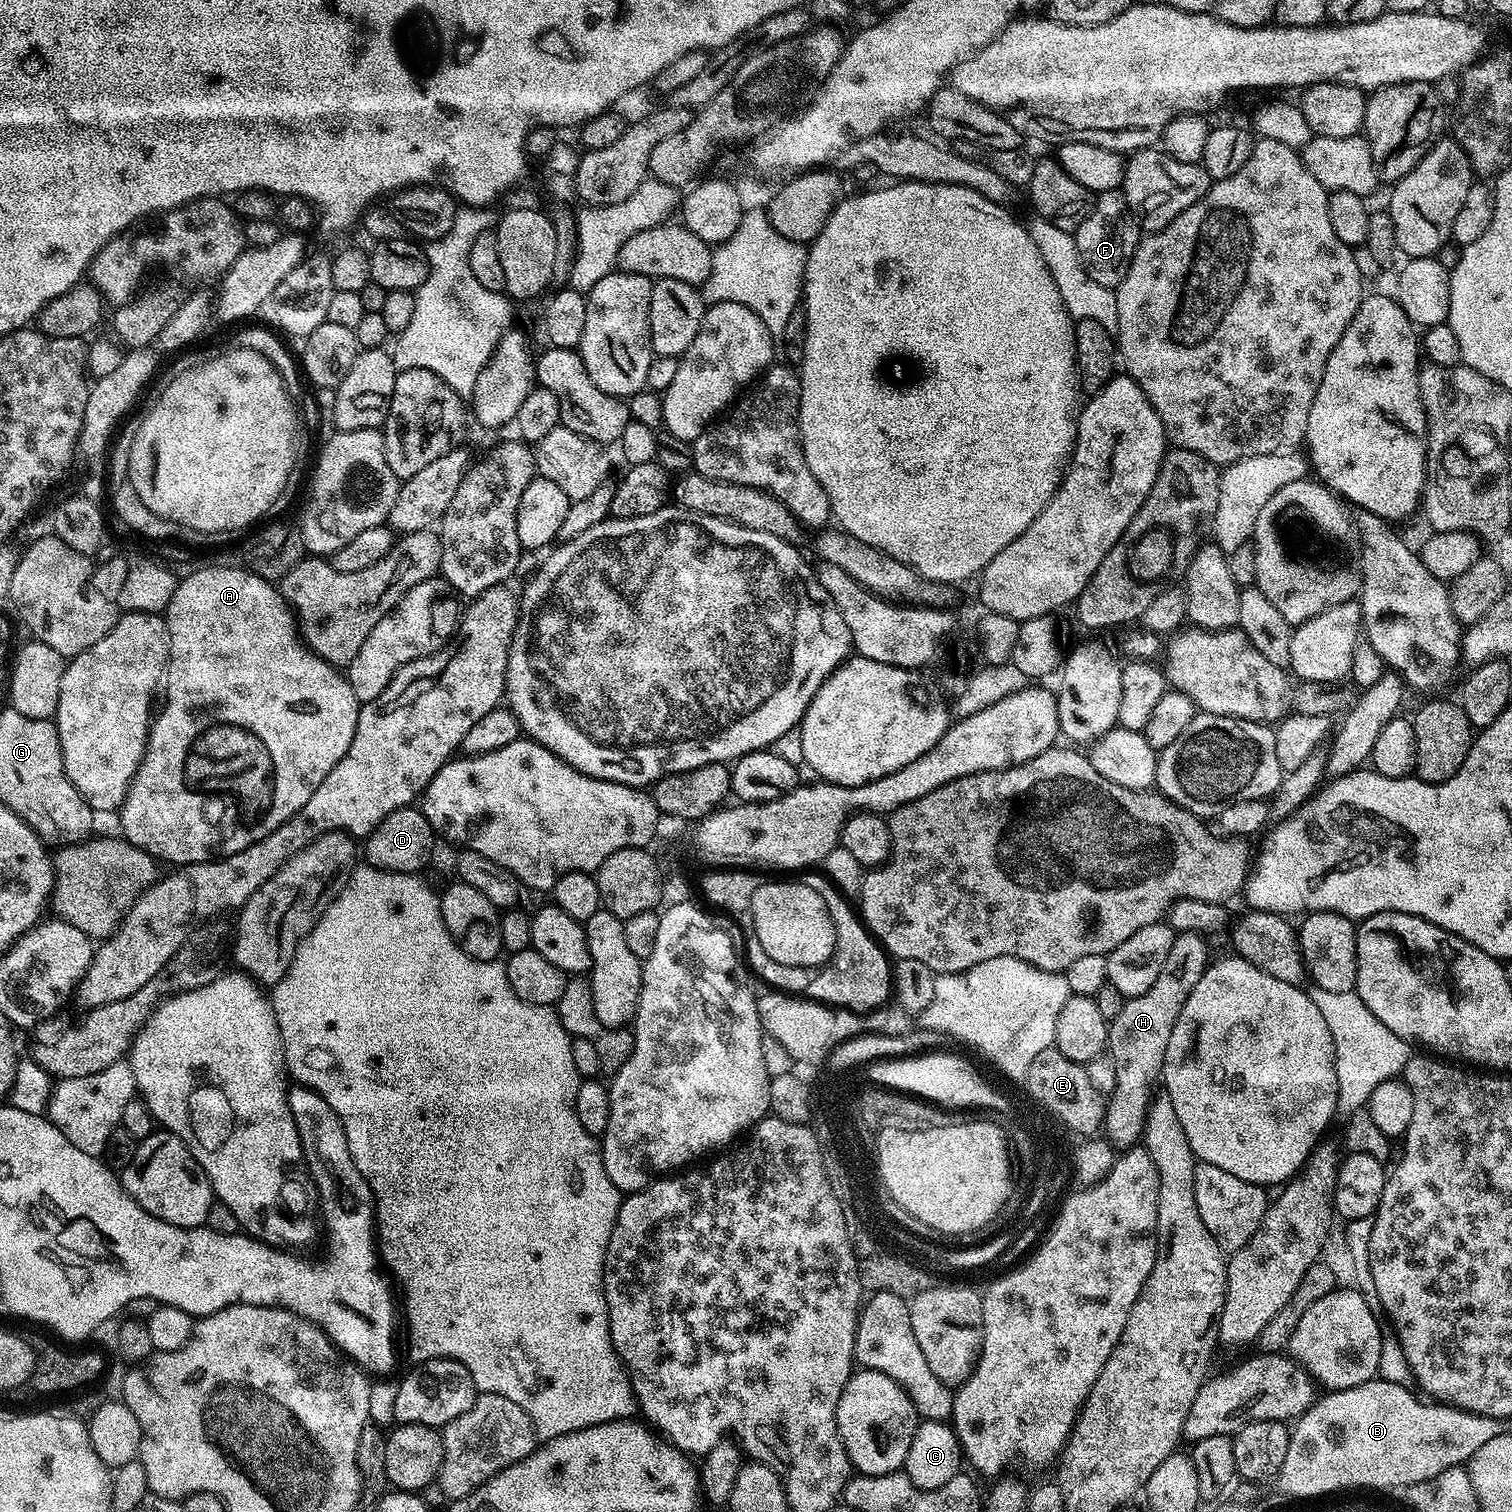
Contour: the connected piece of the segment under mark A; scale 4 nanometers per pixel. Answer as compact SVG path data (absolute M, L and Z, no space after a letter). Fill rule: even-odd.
M235 566L236 568L200 568L197 572L192 572L188 577L181 579L174 590L174 598L170 598L170 606L166 613L168 622L168 670L166 673L166 684L168 680L168 693L164 696L164 709L151 721L150 731L148 734L148 745L144 747L144 757L140 763L140 768L136 772L136 776L132 779L132 785L128 787L128 793L124 799L124 804L118 809L118 817L120 816L120 828L123 839L128 840L149 856L157 861L165 860L166 863L172 864L168 866L183 866L186 864L204 864L208 860L221 860L223 856L230 854L238 854L242 850L246 850L246 846L250 846L254 842L258 842L262 838L266 838L266 834L270 834L274 830L278 830L278 826L282 826L282 822L286 822L295 812L302 810L302 806L306 806L310 794L314 794L314 790L318 790L318 786L322 786L322 778L326 778L326 774L330 774L330 770L334 770L334 766L338 766L338 762L342 758L342 754L346 754L346 750L350 750L350 738L354 738L354 726L358 726L358 714L360 713L361 702L358 698L354 698L354 690L348 684L348 677L343 671L337 670L333 665L327 664L320 656L311 651L307 644L304 643L296 623L295 615L288 603L284 601L284 595L280 593L279 587L273 581L264 580L258 574L248 571L243 566Z

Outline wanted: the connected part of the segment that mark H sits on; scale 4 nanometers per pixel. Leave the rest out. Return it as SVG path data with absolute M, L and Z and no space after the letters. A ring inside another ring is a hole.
M1177 934L1174 946L1166 954L1166 962L1162 962L1162 970L1150 990L1146 994L1129 996L1125 999L1118 1018L1110 1021L1108 1038L1124 1038L1124 1076L1126 1076L1126 1098L1128 1102L1116 1104L1116 1122L1126 1126L1144 1126L1144 1118L1148 1113L1148 1102L1154 1094L1152 1083L1161 1079L1166 1058L1166 1046L1170 1046L1170 1034L1174 1030L1174 1022L1178 1022L1178 1014L1182 1014L1182 1006L1186 1006L1186 998L1190 998L1190 990L1198 986L1198 978L1208 969L1208 944L1200 934Z

